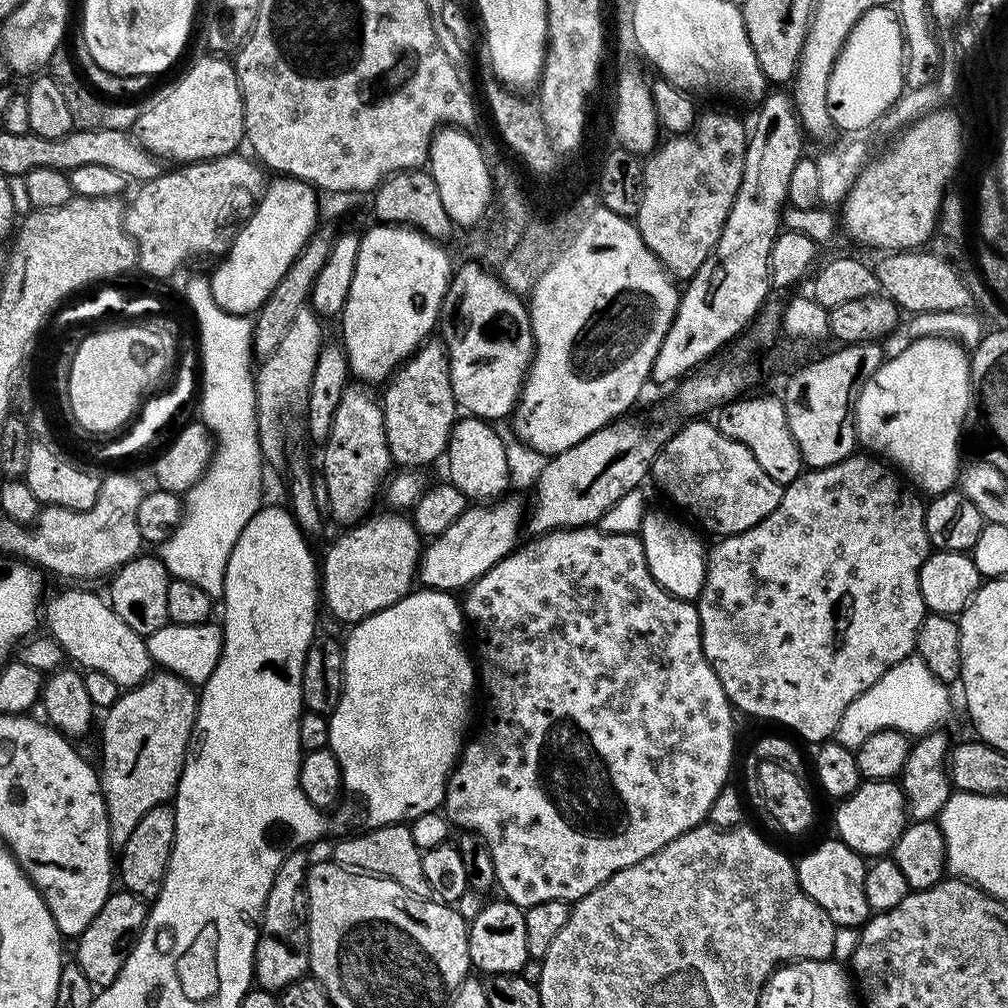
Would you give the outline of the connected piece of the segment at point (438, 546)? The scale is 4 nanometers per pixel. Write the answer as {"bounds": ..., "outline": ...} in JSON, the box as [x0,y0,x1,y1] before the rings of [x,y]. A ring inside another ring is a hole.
{"bounds":[419,495,526,593],"outline":[[[505,495],[492,503],[480,502],[468,507],[458,522],[454,522],[454,526],[431,537],[423,545],[420,554],[419,583],[426,588],[455,593],[456,588],[467,589],[469,584],[482,578],[482,574],[486,574],[486,570],[495,565],[492,556],[509,556],[517,547],[516,539],[520,536],[520,528],[522,532],[522,521],[526,516],[526,504],[512,495]]]}

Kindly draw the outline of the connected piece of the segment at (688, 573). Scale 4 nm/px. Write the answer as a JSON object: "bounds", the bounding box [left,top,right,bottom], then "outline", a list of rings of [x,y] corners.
{"bounds":[638,511,706,601],"outline":[[[645,511],[638,533],[644,543],[644,553],[650,574],[671,596],[679,600],[695,601],[704,585],[706,574],[706,544],[703,544],[686,525],[664,512]]]}

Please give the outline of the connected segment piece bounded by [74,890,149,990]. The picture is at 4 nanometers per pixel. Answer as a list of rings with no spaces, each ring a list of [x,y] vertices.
[[[113,891],[106,906],[98,910],[98,918],[94,918],[94,922],[90,922],[90,926],[86,926],[86,930],[75,941],[74,962],[82,970],[82,974],[90,978],[93,989],[108,988],[114,982],[114,978],[118,978],[126,958],[132,953],[137,933],[148,919],[148,910],[149,905],[134,893]]]

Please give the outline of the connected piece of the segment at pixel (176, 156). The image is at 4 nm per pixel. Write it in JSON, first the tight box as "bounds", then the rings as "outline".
{"bounds":[134,54,246,166],"outline":[[[204,54],[201,60],[196,60],[184,72],[184,77],[169,90],[165,96],[160,96],[153,102],[149,108],[145,107],[140,113],[138,122],[134,129],[134,135],[140,141],[142,147],[147,152],[152,152],[155,156],[159,156],[161,161],[168,162],[168,160],[176,160],[177,165],[183,166],[186,164],[195,164],[198,160],[216,160],[220,156],[231,156],[237,151],[239,144],[245,143],[246,137],[244,134],[244,99],[242,98],[242,90],[240,89],[240,80],[236,76],[236,65],[231,59],[225,58],[220,54]]]}

